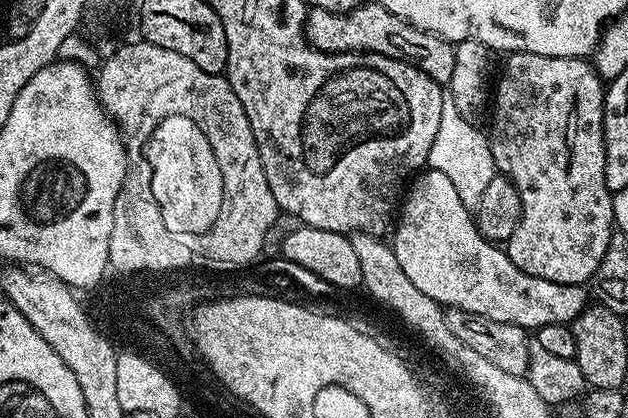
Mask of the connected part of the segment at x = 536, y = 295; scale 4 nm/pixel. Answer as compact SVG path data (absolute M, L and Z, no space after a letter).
M425 169L408 184L392 235L391 246L403 273L442 308L536 329L560 323L571 325L586 306L584 286L531 277L531 273L523 273L523 269L511 261L508 250L483 238L477 229L476 218L470 208L459 201L455 185L451 185L444 173Z

